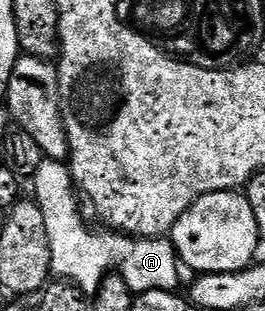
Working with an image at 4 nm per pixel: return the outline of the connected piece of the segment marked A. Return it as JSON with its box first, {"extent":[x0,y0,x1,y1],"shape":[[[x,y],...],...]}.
{"extent":[32,157,180,295],"shape":[[[45,157],[32,177],[34,183],[34,199],[42,210],[46,221],[46,232],[50,239],[52,271],[59,279],[65,279],[83,290],[85,295],[95,295],[105,276],[112,271],[117,272],[126,282],[134,294],[140,295],[150,290],[162,289],[175,291],[180,280],[180,263],[176,255],[176,248],[167,237],[131,237],[115,230],[104,228],[98,232],[90,230],[80,214],[75,181],[72,179],[71,169],[60,160]]]}

